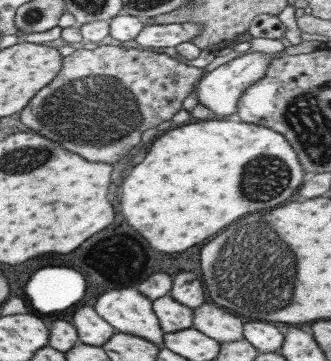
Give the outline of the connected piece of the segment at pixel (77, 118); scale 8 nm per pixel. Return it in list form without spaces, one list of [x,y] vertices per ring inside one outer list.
[[[100,44],[95,49],[88,50],[75,45],[75,51],[71,55],[62,57],[59,74],[46,87],[36,92],[19,113],[19,120],[30,131],[63,144],[65,150],[71,150],[89,162],[113,164],[121,160],[133,146],[137,146],[137,142],[141,142],[141,134],[145,130],[171,120],[179,112],[183,100],[191,94],[202,74],[204,68],[181,63],[166,53],[132,46]]]

